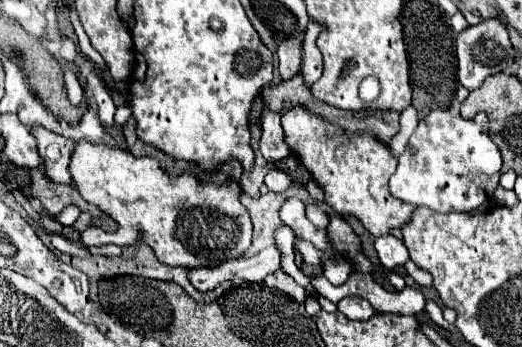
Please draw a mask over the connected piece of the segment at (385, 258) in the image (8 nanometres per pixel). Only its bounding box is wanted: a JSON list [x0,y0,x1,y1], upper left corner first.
[376,236,410,268]

